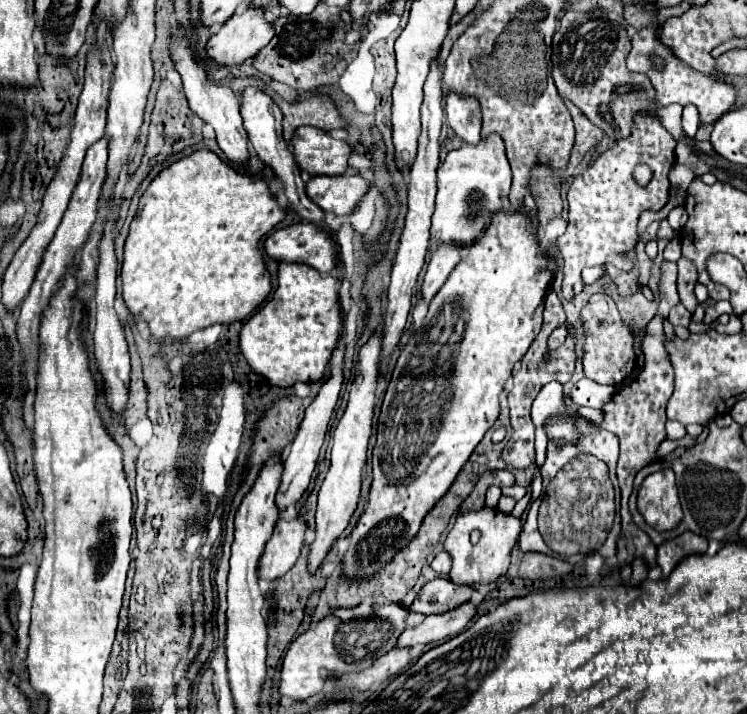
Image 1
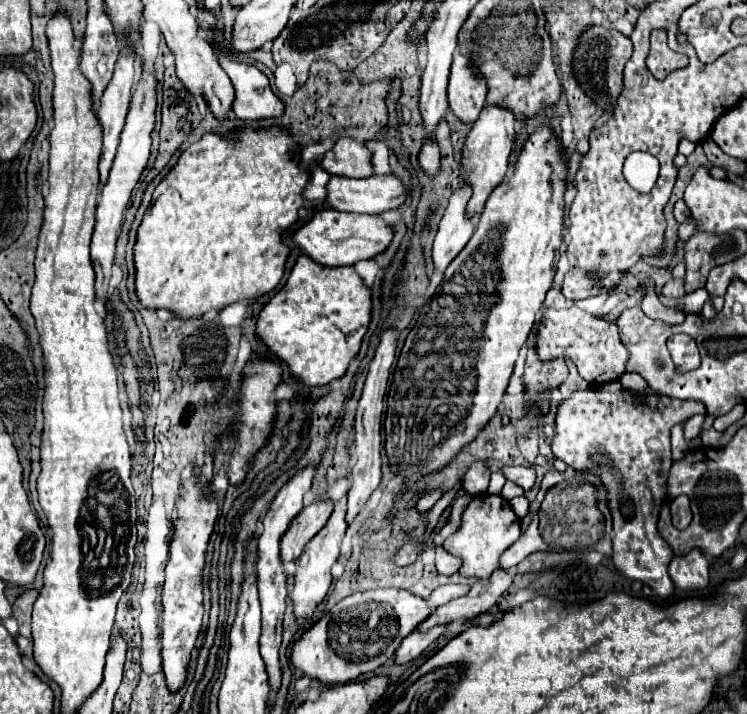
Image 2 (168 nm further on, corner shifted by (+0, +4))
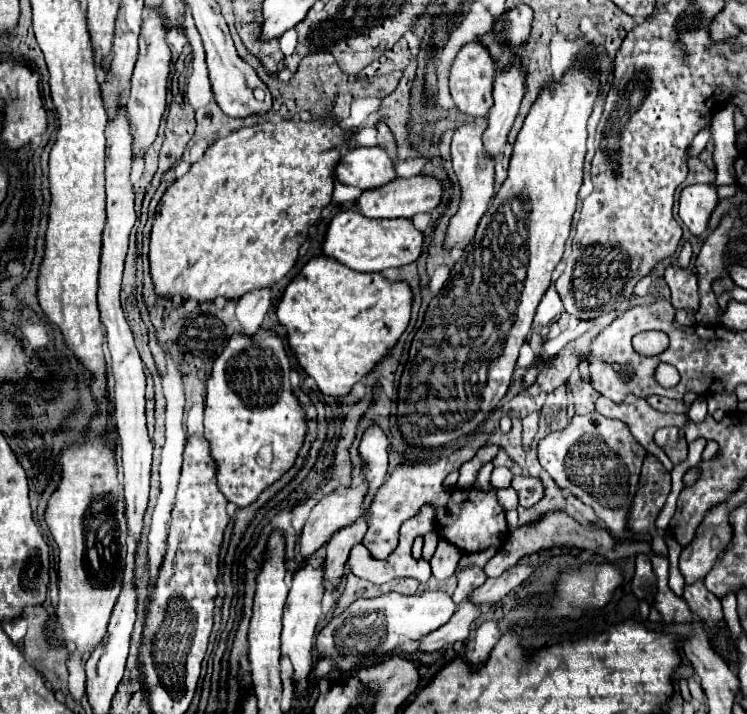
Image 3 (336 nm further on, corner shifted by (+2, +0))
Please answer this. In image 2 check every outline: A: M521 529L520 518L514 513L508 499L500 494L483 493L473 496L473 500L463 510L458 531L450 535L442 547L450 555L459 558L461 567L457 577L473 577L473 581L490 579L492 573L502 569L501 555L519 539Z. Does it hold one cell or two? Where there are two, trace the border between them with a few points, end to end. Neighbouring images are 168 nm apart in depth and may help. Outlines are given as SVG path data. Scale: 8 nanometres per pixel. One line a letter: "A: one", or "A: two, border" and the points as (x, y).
A: one

